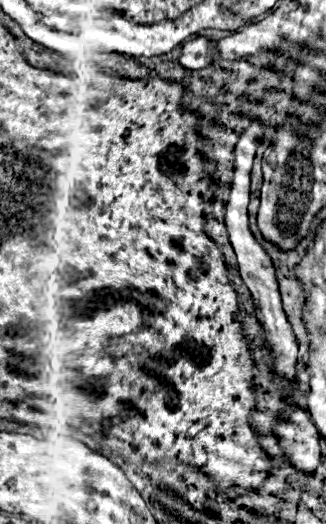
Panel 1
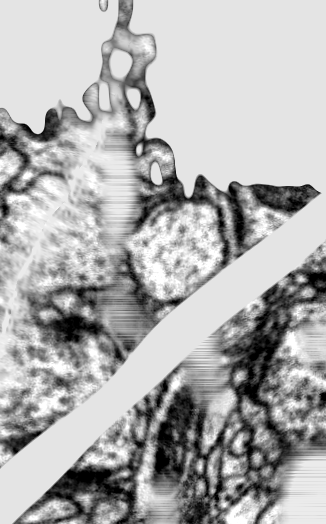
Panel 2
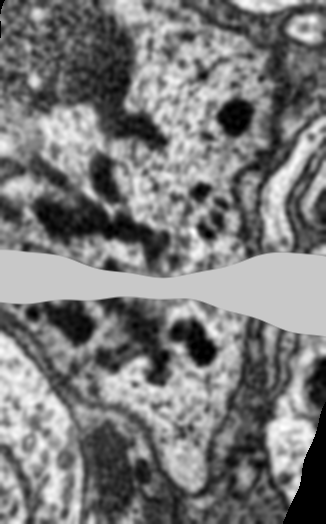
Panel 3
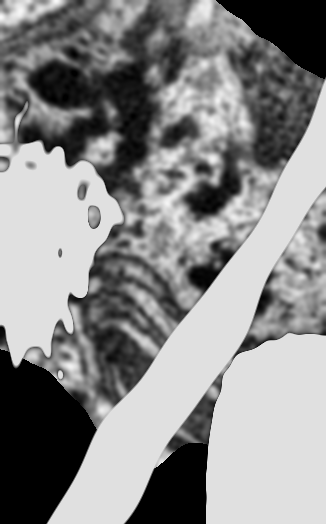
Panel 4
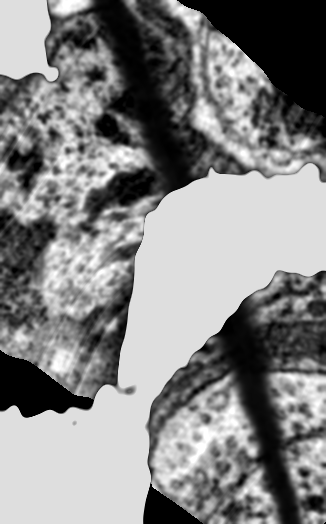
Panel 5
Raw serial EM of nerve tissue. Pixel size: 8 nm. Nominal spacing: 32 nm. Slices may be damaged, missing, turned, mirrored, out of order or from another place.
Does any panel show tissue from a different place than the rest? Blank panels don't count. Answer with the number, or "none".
2

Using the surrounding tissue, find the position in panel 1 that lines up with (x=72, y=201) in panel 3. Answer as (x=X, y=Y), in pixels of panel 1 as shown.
(x=35, y=339)

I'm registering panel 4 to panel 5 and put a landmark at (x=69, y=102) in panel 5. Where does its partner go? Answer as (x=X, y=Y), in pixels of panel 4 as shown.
(x=302, y=285)

